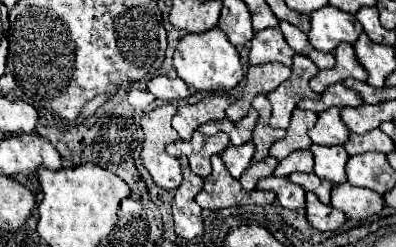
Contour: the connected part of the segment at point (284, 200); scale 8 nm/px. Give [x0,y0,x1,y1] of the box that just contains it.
[257,177,305,209]

